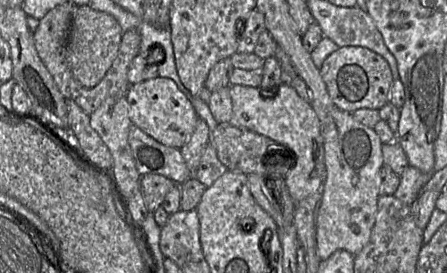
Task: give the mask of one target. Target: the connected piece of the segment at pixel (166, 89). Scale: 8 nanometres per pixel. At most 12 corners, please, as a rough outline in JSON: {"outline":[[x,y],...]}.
{"outline":[[172,79],[131,85],[132,125],[180,149],[199,116]]}

